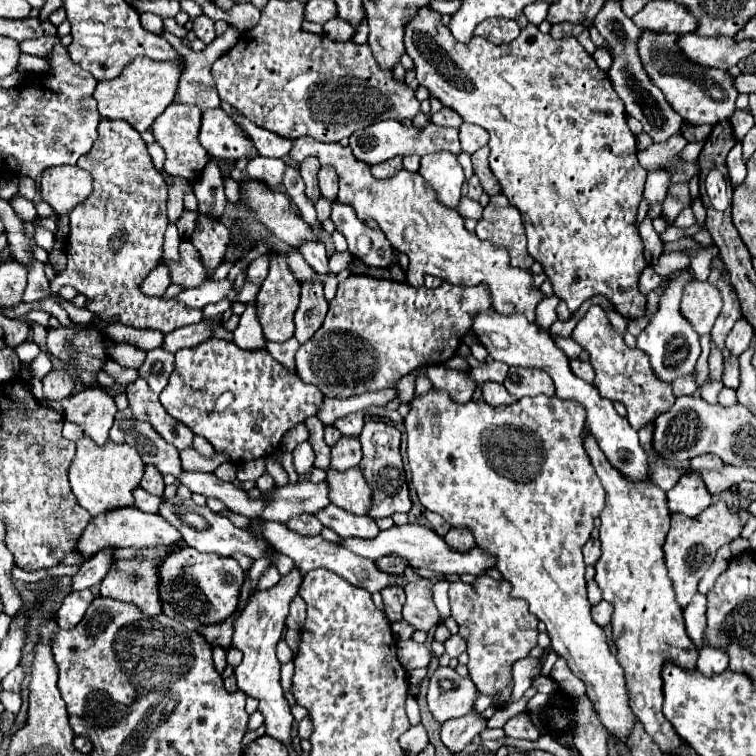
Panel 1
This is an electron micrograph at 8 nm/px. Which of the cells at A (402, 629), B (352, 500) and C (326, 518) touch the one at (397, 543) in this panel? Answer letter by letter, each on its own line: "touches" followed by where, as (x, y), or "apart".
A: apart
B: apart
C: touches (361, 536)

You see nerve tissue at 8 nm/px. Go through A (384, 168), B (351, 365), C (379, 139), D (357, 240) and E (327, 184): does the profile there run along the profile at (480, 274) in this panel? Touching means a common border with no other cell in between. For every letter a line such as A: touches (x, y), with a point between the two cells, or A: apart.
A: touches (382, 178)
B: touches (473, 285)
C: touches (357, 157)
D: touches (355, 213)
E: touches (333, 168)

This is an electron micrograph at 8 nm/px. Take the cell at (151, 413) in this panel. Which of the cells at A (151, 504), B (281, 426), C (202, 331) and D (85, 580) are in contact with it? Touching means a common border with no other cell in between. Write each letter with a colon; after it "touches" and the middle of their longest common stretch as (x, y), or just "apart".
A: apart
B: touches (173, 416)
C: apart
D: apart

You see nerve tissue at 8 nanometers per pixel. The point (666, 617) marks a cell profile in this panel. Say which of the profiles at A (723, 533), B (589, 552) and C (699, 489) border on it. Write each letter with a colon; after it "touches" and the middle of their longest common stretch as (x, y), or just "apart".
A: touches (667, 567)
B: touches (600, 551)
C: touches (667, 503)

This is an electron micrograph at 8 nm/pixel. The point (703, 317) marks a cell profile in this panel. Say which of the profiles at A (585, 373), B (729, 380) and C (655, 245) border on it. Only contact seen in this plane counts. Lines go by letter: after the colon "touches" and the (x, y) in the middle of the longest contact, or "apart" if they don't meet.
A: apart
B: apart
C: apart

